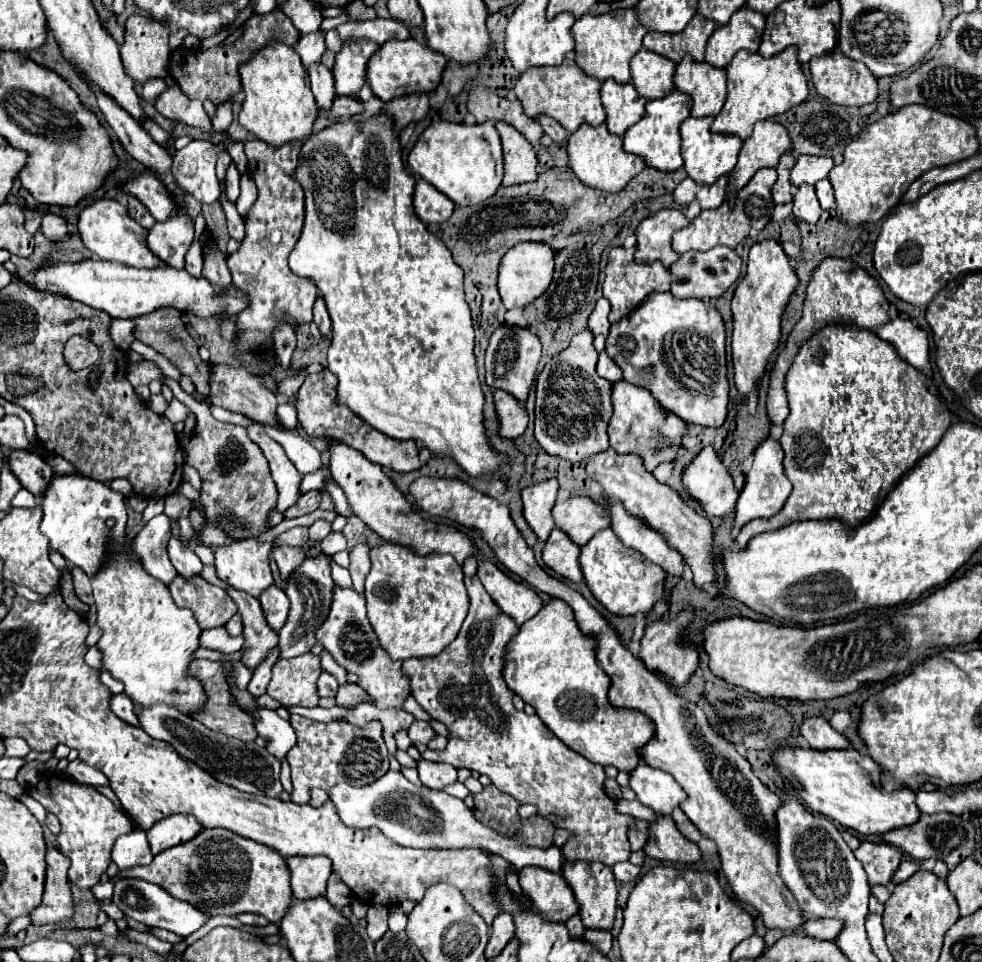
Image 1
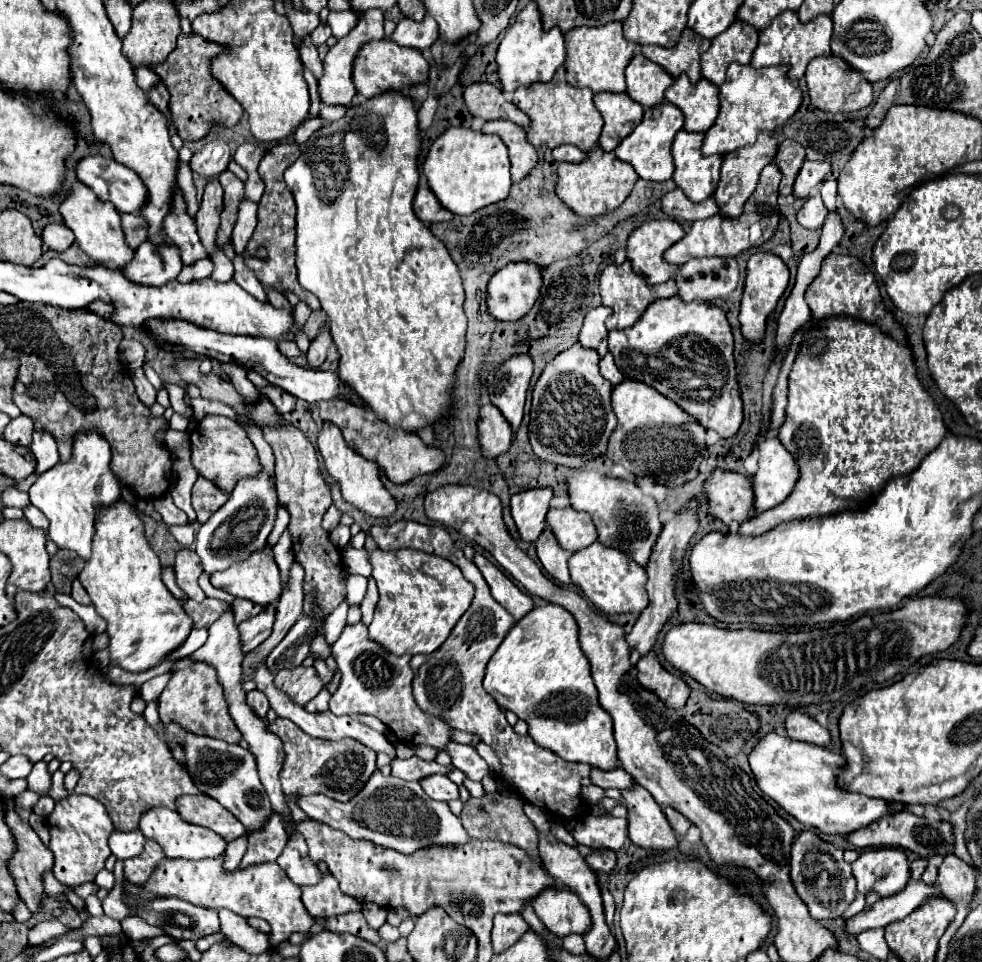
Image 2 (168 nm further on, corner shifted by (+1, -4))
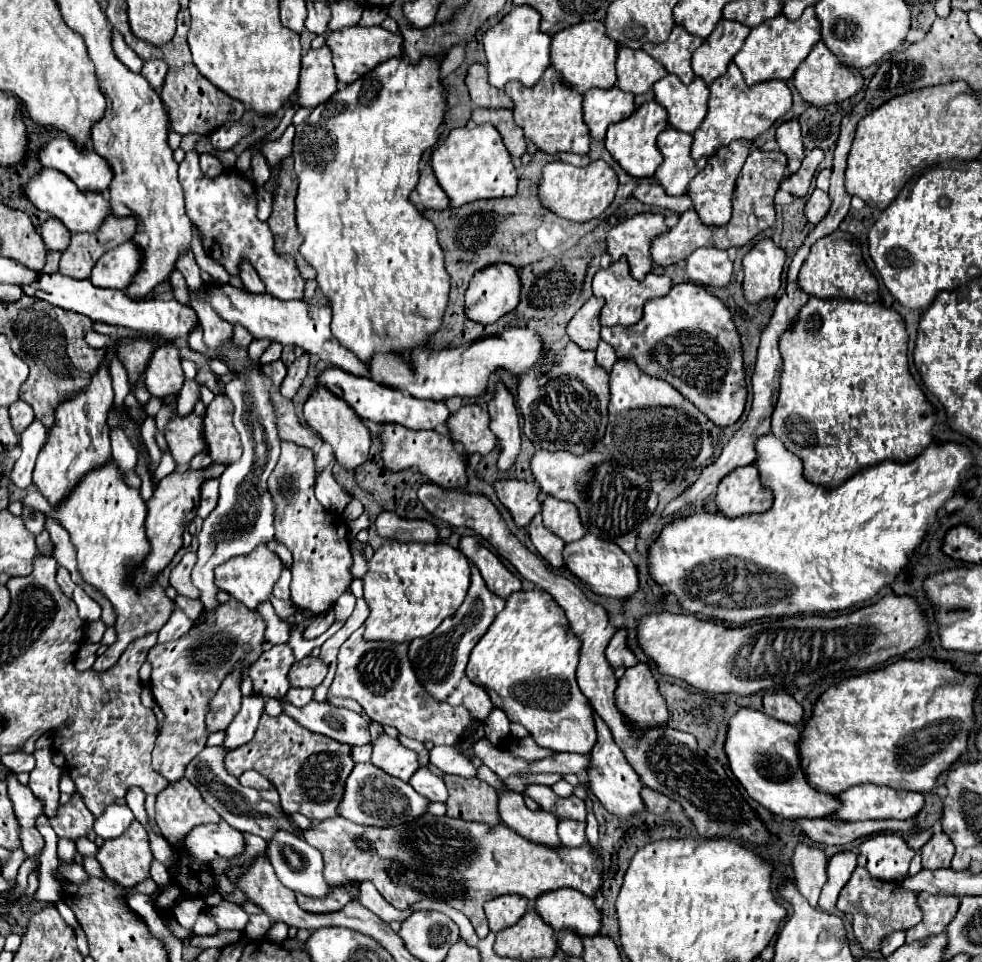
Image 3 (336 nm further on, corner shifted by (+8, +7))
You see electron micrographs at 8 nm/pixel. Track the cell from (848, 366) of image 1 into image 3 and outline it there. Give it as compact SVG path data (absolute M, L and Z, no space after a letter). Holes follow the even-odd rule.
M809 297L809 301L799 311L799 319L779 337L779 351L783 357L783 373L781 373L779 401L773 411L773 435L779 437L789 451L793 451L795 455L801 457L801 461L805 465L805 479L809 483L825 485L825 487L839 487L851 475L855 475L857 471L861 471L865 467L877 465L885 459L891 459L897 463L907 463L927 449L927 445L931 443L931 429L935 425L935 413L933 413L933 407L927 403L925 393L921 391L921 387L915 383L915 379L909 373L907 341L909 341L909 337L907 337L905 321L893 309L885 309L879 303L869 305L869 303L857 303L853 299L817 299L817 297Z

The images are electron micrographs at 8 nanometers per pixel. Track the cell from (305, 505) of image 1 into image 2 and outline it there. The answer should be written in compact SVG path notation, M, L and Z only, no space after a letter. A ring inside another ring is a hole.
M288 528L282 532L282 536L276 542L276 546L272 548L272 552L274 552L274 560L276 560L276 564L278 564L280 572L282 572L282 580L286 582L286 572L290 568L288 564L292 564L292 560L294 560L294 552L292 552L292 542L290 542Z

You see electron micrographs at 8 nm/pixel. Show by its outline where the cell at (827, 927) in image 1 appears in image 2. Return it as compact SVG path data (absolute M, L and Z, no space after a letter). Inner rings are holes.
M910 880L908 886L896 896L880 898L874 906L866 906L860 914L844 920L844 932L848 936L858 936L872 928L884 928L896 920L908 916L914 908L922 906L928 898L938 896L940 892L934 886L924 884L922 880Z

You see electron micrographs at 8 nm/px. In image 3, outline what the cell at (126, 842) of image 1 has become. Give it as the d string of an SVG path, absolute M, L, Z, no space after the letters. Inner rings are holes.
M109 805L109 809L105 809L105 813L101 817L95 819L95 833L103 839L113 839L113 837L119 837L133 821L133 813L127 805Z

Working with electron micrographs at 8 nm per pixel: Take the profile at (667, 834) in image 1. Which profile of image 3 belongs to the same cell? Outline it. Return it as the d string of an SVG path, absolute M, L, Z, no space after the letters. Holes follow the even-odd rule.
M595 713L595 729L597 729L597 743L591 749L589 769L587 769L587 785L589 785L589 791L601 801L601 805L609 813L613 813L617 817L635 815L641 809L645 809L645 805L641 801L641 787L643 785L641 785L637 773L627 763L621 747L613 741L613 735L611 735L609 727L605 725L605 721L601 721L601 717L597 713Z

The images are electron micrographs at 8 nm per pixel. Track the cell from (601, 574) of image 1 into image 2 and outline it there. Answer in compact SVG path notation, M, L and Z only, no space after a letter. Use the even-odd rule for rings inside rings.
M600 542L578 550L570 558L572 582L584 592L584 596L604 614L640 614L648 606L646 580L648 574L626 552L608 548Z

